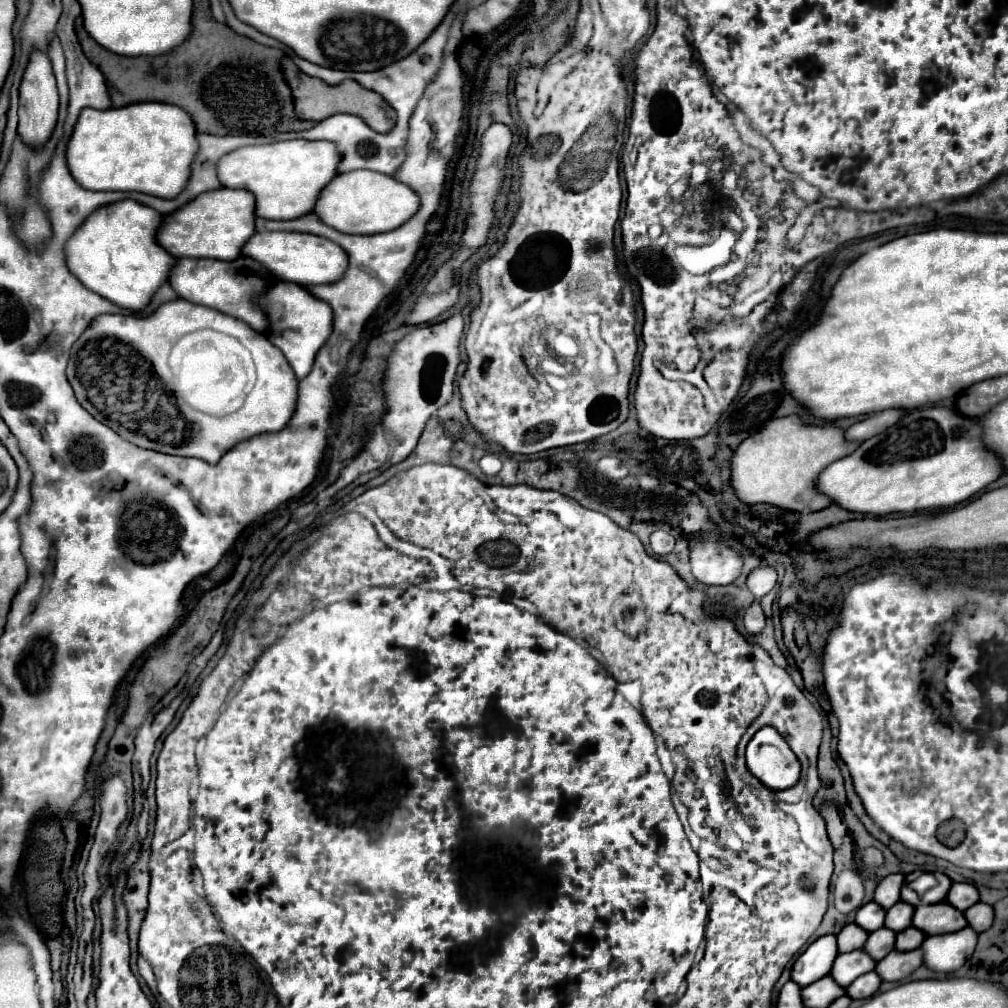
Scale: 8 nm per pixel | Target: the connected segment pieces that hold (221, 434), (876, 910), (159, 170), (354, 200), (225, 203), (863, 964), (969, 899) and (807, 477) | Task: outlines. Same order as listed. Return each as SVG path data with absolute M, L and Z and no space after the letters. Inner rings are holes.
M175 299L159 305L151 315L101 315L81 333L71 347L67 363L67 379L75 391L79 405L97 421L111 427L117 435L137 447L161 451L167 455L197 457L215 465L231 447L257 433L281 431L297 405L297 377L285 355L263 335L253 331L243 321L219 313L215 309ZM199 329L215 329L239 339L253 357L255 381L245 397L245 405L225 417L211 417L179 403L167 383L155 373L153 363L145 355L163 357L187 333ZM115 365L119 365L115 373ZM153 411L153 413L151 413Z
M867 903L863 905L859 911L857 911L857 925L863 927L867 933L875 931L875 929L881 929L883 927L883 921L885 921L885 911L875 903Z
M131 103L107 111L83 109L67 141L65 157L73 177L89 191L139 191L173 199L189 179L195 151L195 125L181 107Z
M349 171L339 173L329 185L325 185L313 213L325 221L325 225L353 235L373 235L397 229L407 219L417 213L419 197L413 189L399 183L391 175L375 173L375 171Z
M213 189L197 195L181 209L163 215L157 231L159 245L173 257L215 257L221 261L235 261L241 247L255 233L255 199L249 191Z
M863 949L859 951L851 951L845 955L837 955L833 969L831 969L831 977L837 981L837 985L841 985L843 989L849 987L859 975L869 973L875 969L875 961L863 953Z
M953 883L947 893L947 903L959 911L969 909L979 901L979 891L971 883Z
M789 415L777 421L769 421L761 431L757 431L753 437L747 437L731 455L731 487L735 489L735 495L739 497L741 503L747 505L757 505L757 503L767 503L785 511L799 511L799 513L813 513L821 511L831 505L831 499L817 493L815 489L815 479L817 475L831 465L833 461L853 453L859 447L859 443L849 443L843 437L843 429L833 427L833 425L803 425L797 415Z

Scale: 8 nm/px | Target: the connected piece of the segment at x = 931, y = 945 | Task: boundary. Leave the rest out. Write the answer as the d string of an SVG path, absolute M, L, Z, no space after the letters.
M965 927L947 935L933 935L921 943L923 965L935 973L955 973L973 955L977 933Z

